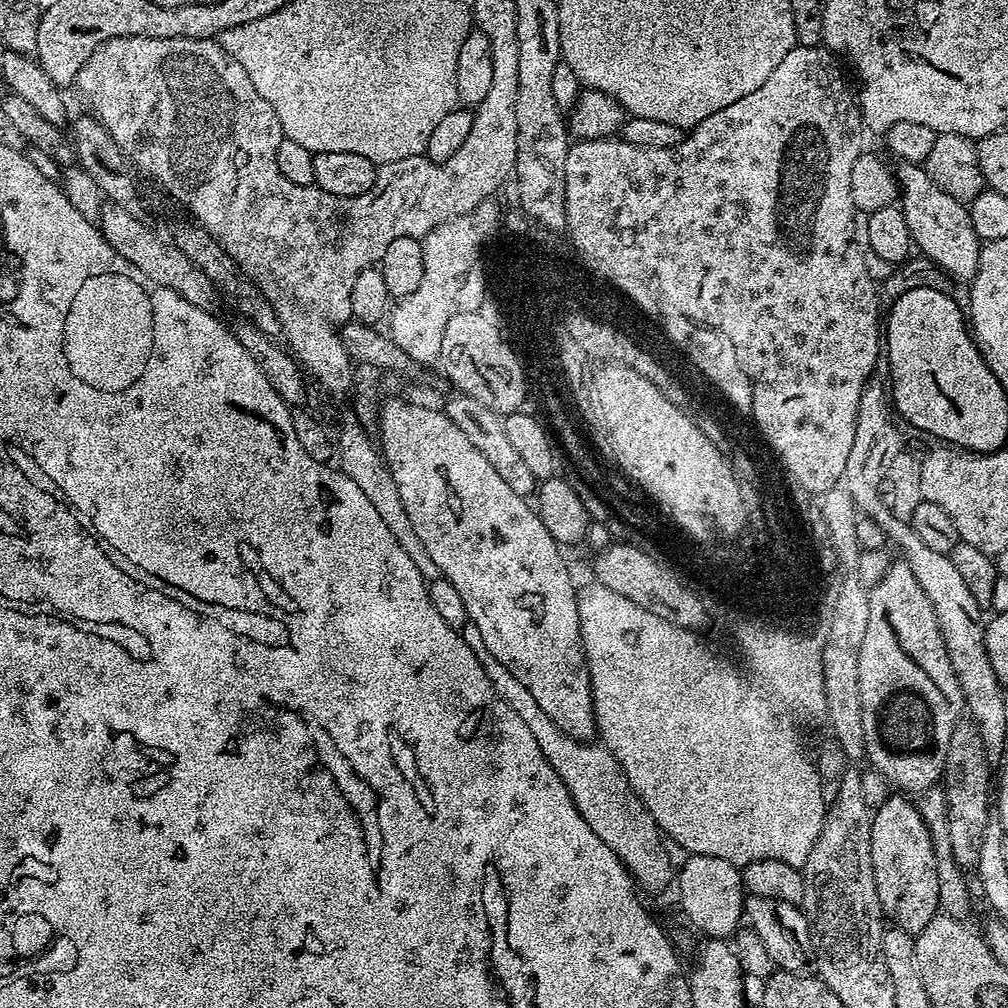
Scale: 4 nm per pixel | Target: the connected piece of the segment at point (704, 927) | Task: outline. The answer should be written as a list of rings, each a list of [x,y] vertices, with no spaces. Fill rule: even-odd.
[[[709,856],[687,857],[688,865],[678,872],[678,888],[680,884],[680,904],[688,915],[688,920],[704,932],[708,938],[728,938],[741,927],[744,914],[744,883],[740,881],[741,869],[722,858]]]

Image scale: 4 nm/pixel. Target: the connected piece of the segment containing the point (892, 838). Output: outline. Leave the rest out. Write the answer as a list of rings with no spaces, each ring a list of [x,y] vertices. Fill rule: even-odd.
[[[892,794],[888,800],[881,803],[881,808],[874,814],[873,825],[870,826],[870,842],[866,855],[872,861],[878,901],[881,903],[881,910],[885,917],[895,927],[915,934],[921,932],[926,922],[930,922],[938,914],[939,884],[933,829],[928,829],[923,814],[908,800],[911,799],[907,795]]]

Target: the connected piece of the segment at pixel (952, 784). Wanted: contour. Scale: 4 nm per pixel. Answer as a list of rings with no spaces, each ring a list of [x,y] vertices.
[[[957,723],[950,734],[950,744],[946,746],[943,762],[944,804],[948,807],[948,827],[946,833],[954,848],[954,858],[963,870],[975,869],[978,862],[978,850],[986,834],[990,819],[988,807],[993,807],[994,792],[988,789],[990,776],[986,763],[984,744],[971,723]]]

